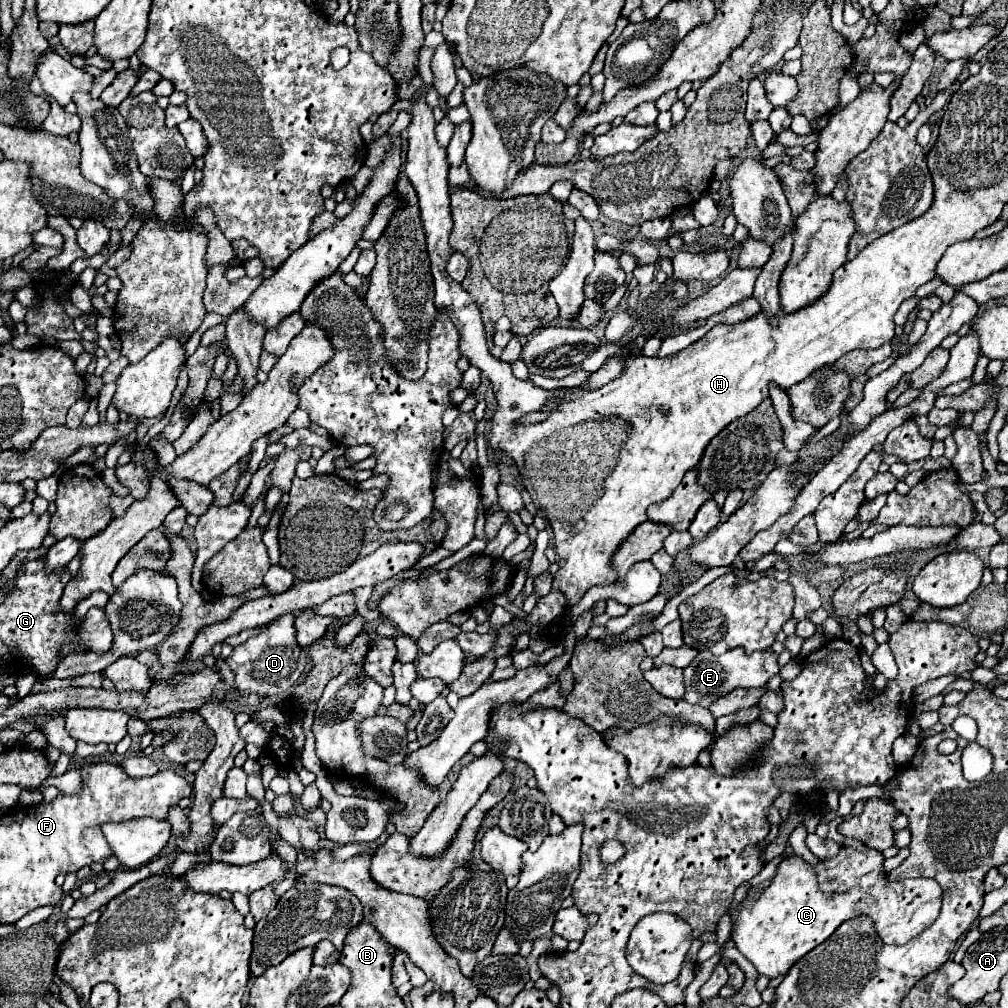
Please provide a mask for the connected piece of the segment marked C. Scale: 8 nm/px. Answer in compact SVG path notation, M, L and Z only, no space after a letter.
M842 847L832 861L821 860L816 865L796 855L786 857L758 899L746 899L730 911L734 921L732 941L736 949L760 975L774 979L786 975L800 957L824 943L842 921L860 913L868 913L874 919L884 943L904 945L914 939L938 919L942 889L932 879L886 881L882 861L884 855L876 849L858 853L852 847Z

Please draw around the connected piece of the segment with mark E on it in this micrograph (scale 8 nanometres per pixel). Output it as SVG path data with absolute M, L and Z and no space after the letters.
M736 647L736 649L732 649L720 657L708 653L708 651L700 651L696 655L696 661L692 661L692 665L688 665L684 669L684 687L686 687L684 701L696 703L696 705L708 709L716 699L724 697L726 693L730 693L738 687L744 687L744 689L766 687L768 679L772 675L776 675L778 671L780 671L780 667L776 663L776 655L772 653L772 649L746 655L744 649Z

